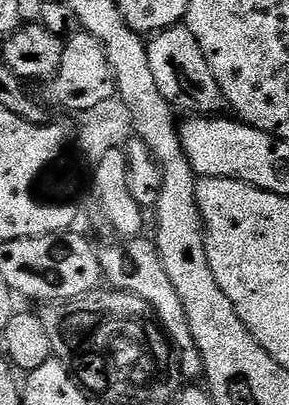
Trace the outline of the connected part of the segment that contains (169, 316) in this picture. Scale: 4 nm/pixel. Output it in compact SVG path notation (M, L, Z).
M134 237L124 241L113 241L110 247L101 247L101 274L113 289L130 291L135 297L147 301L153 311L156 322L172 344L173 354L178 361L181 378L185 381L200 380L205 373L203 357L199 353L199 345L195 345L195 337L191 337L191 325L187 325L187 313L183 309L183 301L179 301L179 293L175 293L175 285L171 285L171 277L167 277L167 269L163 269L163 261L157 252L156 242L145 240L145 237Z

